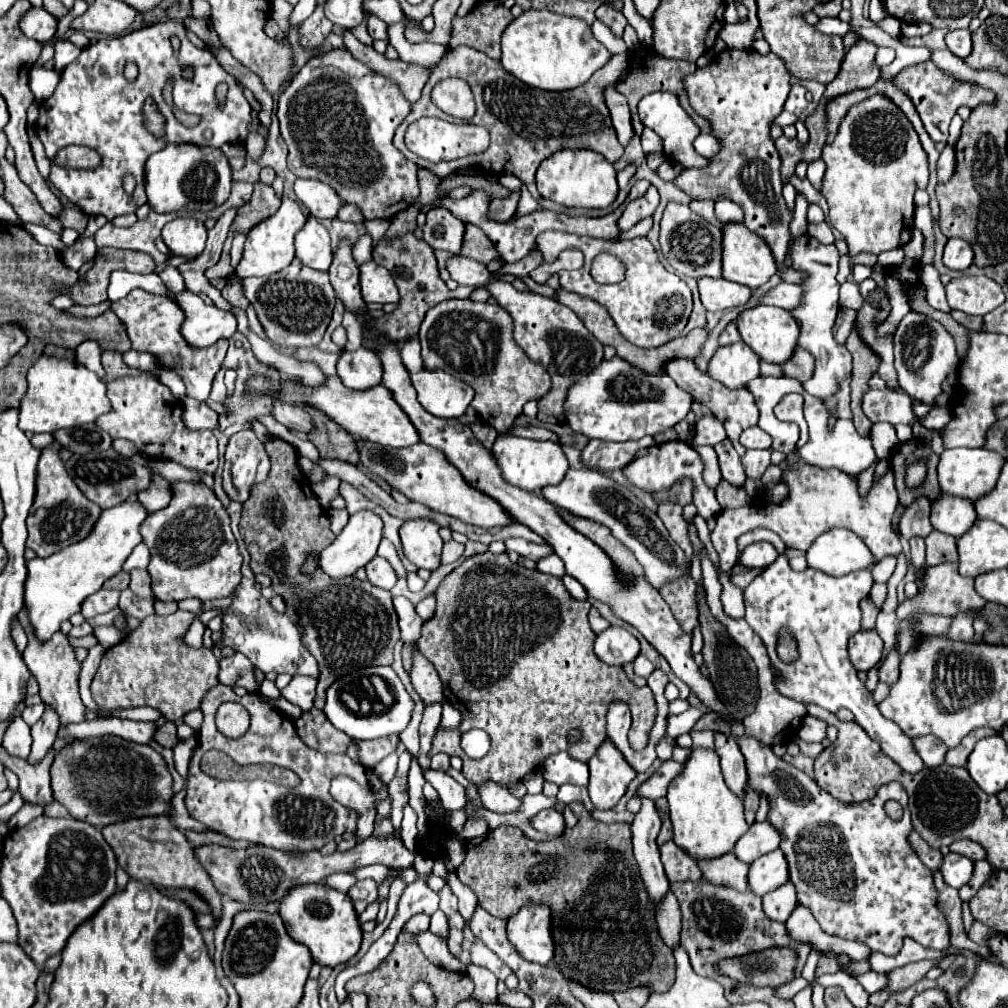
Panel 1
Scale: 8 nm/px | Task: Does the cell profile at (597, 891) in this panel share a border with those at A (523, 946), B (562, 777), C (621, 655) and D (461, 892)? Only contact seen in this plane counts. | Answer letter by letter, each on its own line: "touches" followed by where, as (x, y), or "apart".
A: touches (552, 921)
B: apart
C: apart
D: touches (467, 886)

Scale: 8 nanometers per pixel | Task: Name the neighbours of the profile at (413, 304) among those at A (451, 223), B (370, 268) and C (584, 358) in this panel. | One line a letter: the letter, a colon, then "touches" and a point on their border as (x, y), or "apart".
A: touches (428, 244)
B: touches (392, 277)
C: touches (467, 286)

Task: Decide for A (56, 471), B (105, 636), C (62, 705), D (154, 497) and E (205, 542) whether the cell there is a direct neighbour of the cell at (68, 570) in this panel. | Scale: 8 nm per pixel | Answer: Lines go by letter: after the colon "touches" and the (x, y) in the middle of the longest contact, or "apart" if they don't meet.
A: touches (73, 543)
B: apart
C: touches (34, 627)
D: touches (143, 505)
E: touches (141, 527)

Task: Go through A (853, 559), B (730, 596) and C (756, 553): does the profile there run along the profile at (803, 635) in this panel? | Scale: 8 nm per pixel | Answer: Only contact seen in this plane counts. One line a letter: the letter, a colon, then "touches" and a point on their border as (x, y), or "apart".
A: touches (835, 575)
B: touches (743, 604)
C: touches (770, 564)

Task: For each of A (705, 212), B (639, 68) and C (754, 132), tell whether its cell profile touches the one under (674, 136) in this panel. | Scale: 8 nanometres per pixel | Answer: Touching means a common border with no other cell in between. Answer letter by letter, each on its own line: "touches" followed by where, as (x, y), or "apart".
A: apart
B: touches (678, 101)
C: touches (697, 168)

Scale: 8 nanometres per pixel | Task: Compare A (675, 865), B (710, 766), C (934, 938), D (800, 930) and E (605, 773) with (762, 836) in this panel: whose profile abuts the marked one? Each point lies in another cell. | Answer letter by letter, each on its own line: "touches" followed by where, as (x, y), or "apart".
A: apart
B: touches (739, 837)
C: touches (775, 830)
D: apart
E: apart

